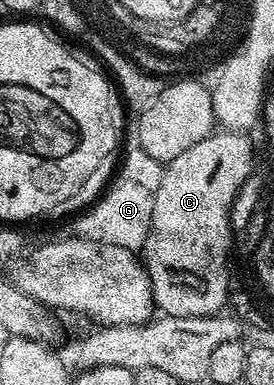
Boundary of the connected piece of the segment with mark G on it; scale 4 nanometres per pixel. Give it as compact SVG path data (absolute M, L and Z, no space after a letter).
M124 175L118 179L119 181L114 180L106 192L65 230L66 237L69 239L83 237L89 241L111 243L113 246L121 246L134 251L144 248L147 235L150 233L151 213L154 211L154 192L144 189Z

